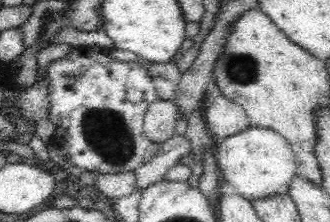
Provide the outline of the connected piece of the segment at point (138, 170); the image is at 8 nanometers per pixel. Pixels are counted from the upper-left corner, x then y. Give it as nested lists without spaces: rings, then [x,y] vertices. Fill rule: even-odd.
[[[172,136],[168,142],[160,144],[157,153],[147,162],[143,161],[134,170],[133,190],[142,192],[148,186],[160,182],[171,166],[186,161],[192,146],[185,137]]]

